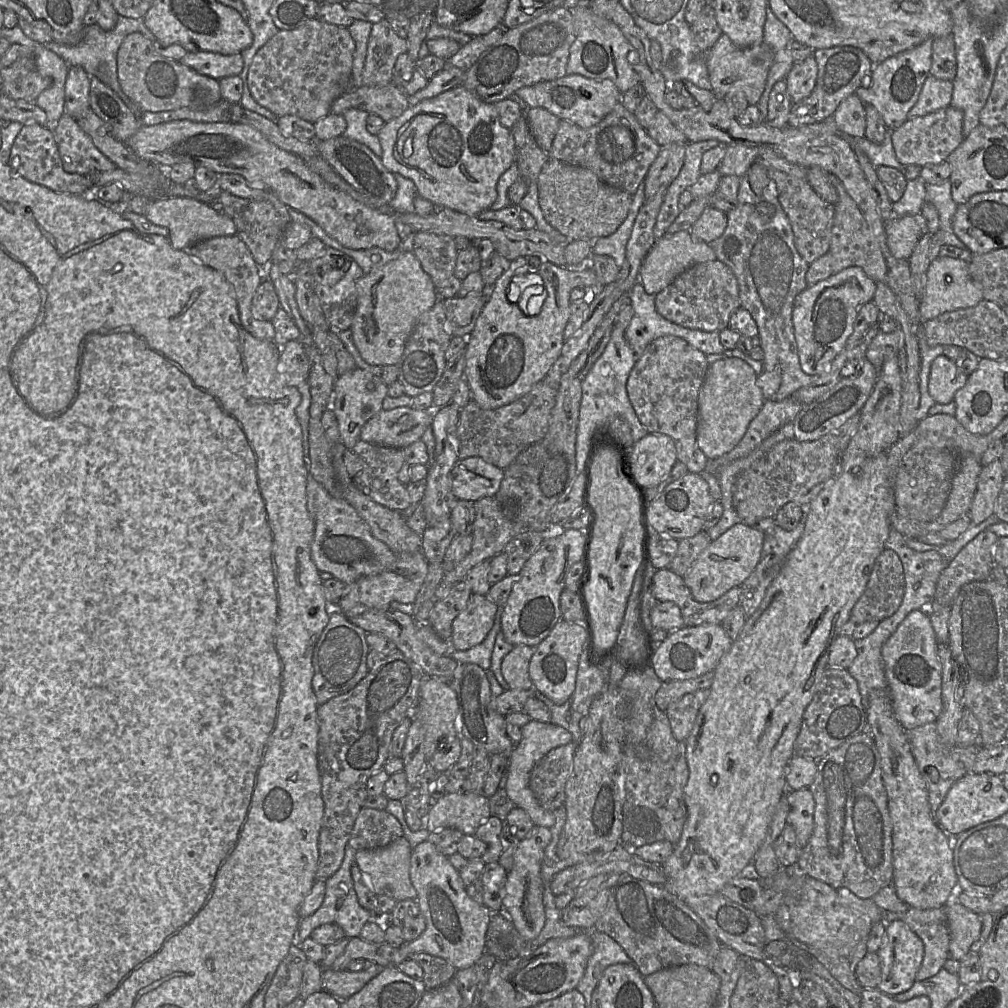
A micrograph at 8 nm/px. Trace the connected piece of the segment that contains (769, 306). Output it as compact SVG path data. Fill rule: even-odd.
M745 174L740 178L737 200L737 207L727 212L727 226L723 234L709 245L715 252L717 260L727 265L735 275L739 287L740 306L746 309L756 322L757 336L760 338L760 346L764 352L762 360L764 371L779 370L781 373L780 388L774 398L770 400L782 401L791 397L798 389L809 385L814 378L814 376L804 373L800 366L792 322L795 298L807 287L805 276L809 264L795 247L793 230L788 216L778 201L778 192L774 181L770 180L762 193L756 194L751 188L748 175Z

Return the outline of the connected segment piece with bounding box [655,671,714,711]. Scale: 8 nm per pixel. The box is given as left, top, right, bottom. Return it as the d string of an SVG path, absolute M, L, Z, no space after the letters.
M708 671L695 678L664 682L656 693L656 705L662 711L666 711L670 703L678 700L684 694L700 689L710 689L713 680L714 671Z

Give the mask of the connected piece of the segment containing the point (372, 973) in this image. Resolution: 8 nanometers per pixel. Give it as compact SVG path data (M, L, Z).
M374 965L368 970L351 972L348 970L323 970L323 990L339 1000L346 1000L359 992L372 978L376 977L384 967Z

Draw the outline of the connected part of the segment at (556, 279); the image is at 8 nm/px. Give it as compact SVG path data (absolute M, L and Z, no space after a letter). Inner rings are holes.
M525 256L518 257L515 260L507 263L507 268L504 271L504 273L497 279L494 286L488 290L487 301L479 317L477 318L476 324L475 324L475 327L472 333L467 338L467 346L465 349L466 363L465 363L465 368L464 368L464 378L466 379L469 385L469 388L472 392L472 399L479 405L479 407L485 410L490 410L490 409L496 409L496 408L505 406L507 404L510 404L514 402L515 400L519 399L520 397L524 396L525 394L527 394L536 383L542 381L545 378L548 371L550 370L550 368L552 367L552 365L555 363L555 361L560 355L560 352L561 352L561 349L564 343L564 330L570 318L570 306L572 303L570 299L570 292L572 289L578 286L586 286L590 289L599 289L605 285L599 284L597 275L595 271L591 268L590 264L583 266L583 267L569 268L569 267L560 267L550 261L545 260L542 262L539 269L537 269L531 265L530 260L526 258ZM535 285L544 285L547 291L547 297L543 303L540 313L535 316L530 316L530 315L525 314L519 308L518 301L519 301L519 297L522 295L522 293L525 291L526 288L532 287Z

